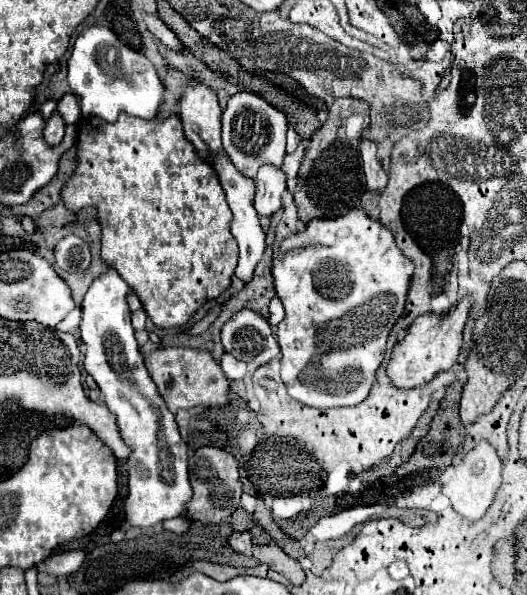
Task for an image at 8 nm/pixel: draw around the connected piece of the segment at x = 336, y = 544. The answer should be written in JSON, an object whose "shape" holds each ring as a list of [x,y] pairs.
{"shape":[[[345,536],[345,538],[341,538],[341,540],[331,540],[331,542],[317,542],[317,544],[315,544],[315,550],[309,554],[309,558],[311,558],[311,562],[313,562],[311,572],[317,574],[317,576],[321,576],[321,572],[323,572],[325,568],[329,568],[331,560],[333,560],[333,556],[335,556],[335,552],[337,552],[337,548],[345,546],[349,540],[351,540],[351,536]]]}

